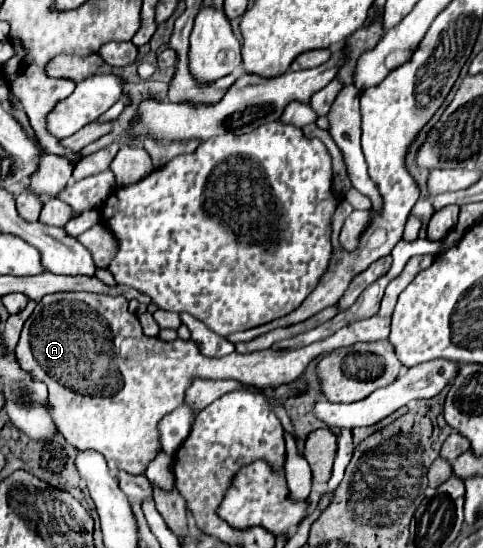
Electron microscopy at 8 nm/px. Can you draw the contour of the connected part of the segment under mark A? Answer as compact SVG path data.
M432 255L412 257L404 271L386 287L380 311L368 319L354 321L346 327L342 327L338 333L334 333L328 339L316 341L312 345L294 349L294 351L254 351L254 353L230 353L222 359L204 359L200 355L198 345L194 341L182 341L176 339L172 343L162 341L160 337L146 337L142 333L140 321L136 315L128 311L128 299L126 297L112 297L102 293L54 293L46 295L34 309L34 313L26 319L20 341L16 345L16 359L22 371L30 373L32 379L46 383L48 387L48 399L46 407L50 409L50 415L54 417L54 423L58 425L58 431L66 437L68 443L72 443L76 449L86 451L92 449L100 455L104 455L108 469L114 471L126 471L132 475L144 475L148 463L160 453L160 433L158 423L164 415L174 411L182 405L184 391L188 389L192 377L204 377L204 379L234 379L244 385L252 385L258 389L272 389L278 385L286 385L294 379L298 379L310 361L314 361L320 355L332 353L340 347L348 347L360 341L380 341L388 339L390 335L390 317L394 313L394 305L398 295L406 289L406 285L426 267L430 267L434 261Z

